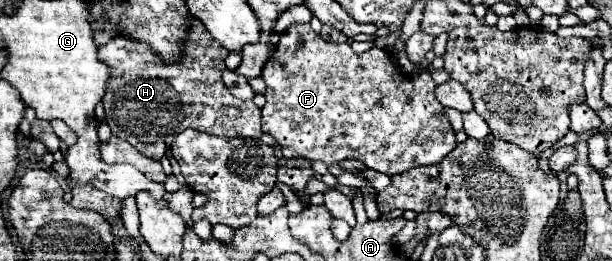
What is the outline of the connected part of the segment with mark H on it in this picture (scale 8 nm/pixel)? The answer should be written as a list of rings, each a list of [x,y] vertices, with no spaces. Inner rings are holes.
[[[188,16],[190,30],[182,48],[182,56],[174,64],[162,62],[146,42],[134,42],[122,34],[104,44],[98,52],[102,62],[110,64],[110,82],[104,94],[106,122],[112,134],[128,140],[136,150],[150,158],[162,158],[172,146],[174,138],[186,130],[194,128],[214,136],[244,136],[260,138],[260,108],[254,102],[242,102],[230,94],[222,82],[222,70],[228,50],[216,42],[208,30],[194,16]],[[212,108],[212,116],[204,122],[210,126],[200,126],[200,116],[204,110]]]

